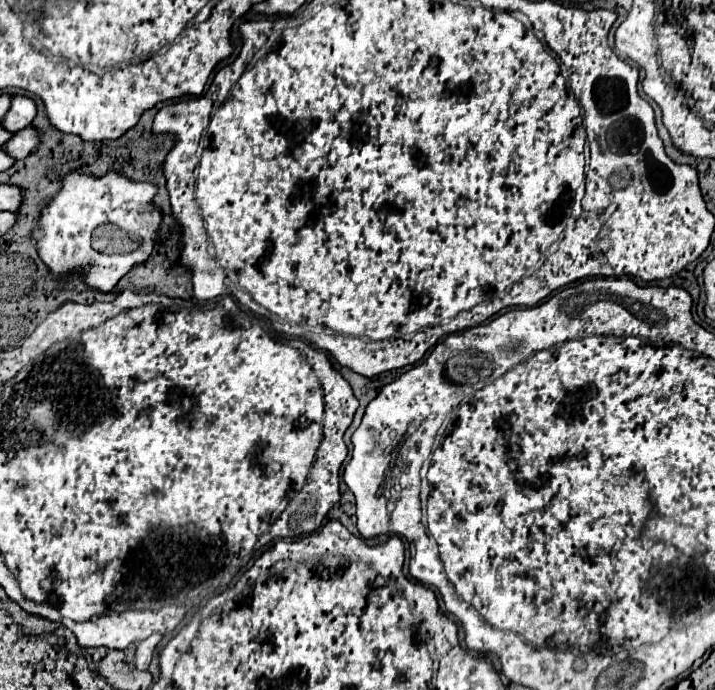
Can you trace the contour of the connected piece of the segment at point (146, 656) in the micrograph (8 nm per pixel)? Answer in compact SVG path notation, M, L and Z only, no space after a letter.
M153 633L151 637L147 637L147 639L137 643L137 651L135 651L135 665L137 665L137 669L141 669L141 671L149 669L149 663L153 659L155 647L159 645L161 639L163 639L161 633Z

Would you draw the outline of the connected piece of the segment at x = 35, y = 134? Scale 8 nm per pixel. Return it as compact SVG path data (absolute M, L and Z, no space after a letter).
M27 127L27 129L21 129L17 131L9 143L7 143L7 153L15 159L25 159L35 147L37 143L41 141L39 137L39 131L35 127Z

